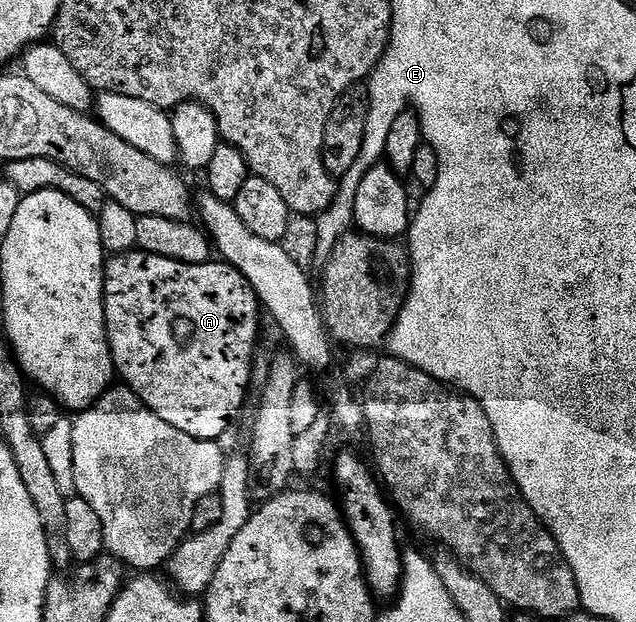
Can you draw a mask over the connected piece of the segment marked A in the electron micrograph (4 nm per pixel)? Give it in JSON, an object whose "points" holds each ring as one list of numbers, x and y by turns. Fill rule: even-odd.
{"points":[[131,251,111,256,104,265,102,295,106,298,106,338,110,341,110,354,114,357,114,367,119,378,123,377,125,388,131,389,144,404,149,407,164,423,192,435,196,439,218,441,226,433,230,420,238,413,238,408,246,401,246,388,250,385,250,376,254,373,254,348,258,345,258,313,260,302,254,289,240,275,221,259,211,259,204,265,189,265,176,259,164,259,141,251]]}

